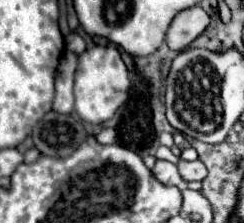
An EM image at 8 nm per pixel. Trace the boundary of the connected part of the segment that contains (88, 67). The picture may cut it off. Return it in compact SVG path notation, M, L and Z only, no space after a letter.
M95 45L81 53L77 59L79 63L75 71L75 113L81 121L99 125L111 119L117 109L127 101L131 89L129 71L115 45Z

